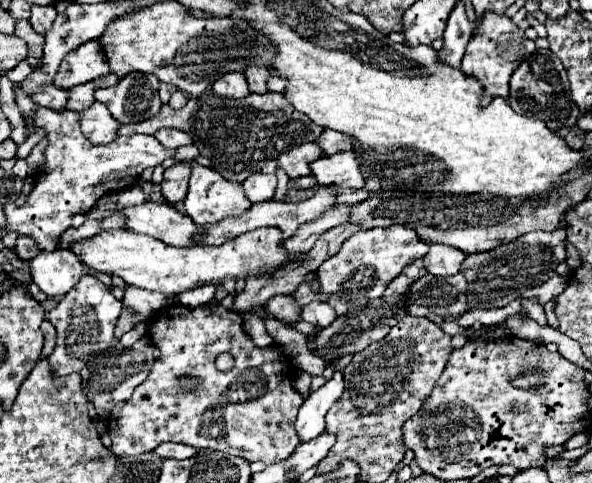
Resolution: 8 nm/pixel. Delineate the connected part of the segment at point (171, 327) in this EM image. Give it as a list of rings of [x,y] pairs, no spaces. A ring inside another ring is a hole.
[[[169,304],[169,308],[159,310],[151,318],[149,338],[161,350],[161,366],[153,366],[149,378],[135,388],[133,396],[125,402],[115,404],[109,414],[109,438],[113,442],[111,450],[117,456],[145,454],[161,442],[179,442],[193,448],[211,448],[231,456],[241,456],[249,462],[259,460],[263,464],[275,464],[291,456],[291,452],[301,442],[295,430],[295,418],[303,404],[303,396],[293,388],[293,364],[287,360],[281,346],[255,346],[251,336],[243,330],[241,316],[223,306],[219,306],[217,312],[207,312],[203,308]],[[221,352],[229,352],[235,356],[237,366],[233,370],[219,372],[215,368],[215,358]],[[183,374],[199,376],[205,388],[197,392],[181,390],[177,378]]]

